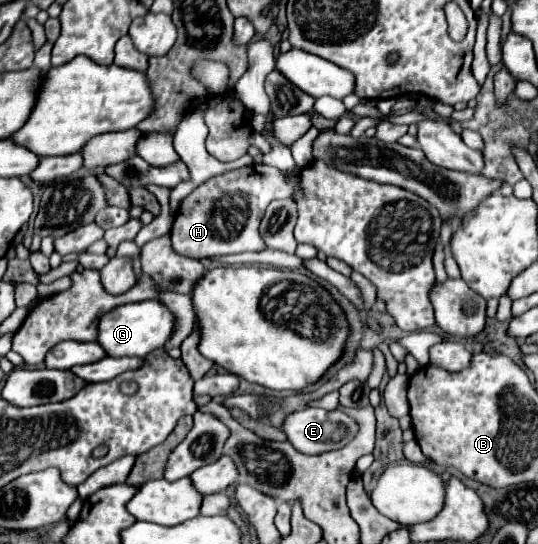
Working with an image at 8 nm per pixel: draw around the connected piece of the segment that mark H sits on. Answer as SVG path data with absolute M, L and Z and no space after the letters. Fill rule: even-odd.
M254 164L216 175L208 179L206 183L198 185L180 203L180 209L176 213L176 219L170 231L172 249L192 259L232 255L232 253L244 253L244 251L264 251L266 245L262 243L262 237L258 233L260 219L270 201L288 199L293 196L293 191L293 187L287 183L282 172L264 164ZM238 193L242 195L240 197L242 203L246 201L244 207L232 207L228 211L222 211L222 209L218 211L218 205L222 205L228 199L236 199Z

